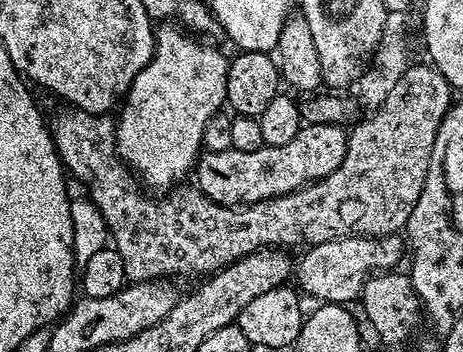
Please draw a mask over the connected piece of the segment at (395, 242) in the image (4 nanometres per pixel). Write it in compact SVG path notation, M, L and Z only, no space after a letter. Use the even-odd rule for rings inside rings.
M402 235L394 236L346 236L345 238L337 238L329 242L321 242L320 244L312 244L306 249L307 252L303 257L298 257L297 267L294 269L293 276L297 281L298 287L304 293L315 299L315 302L324 304L342 304L350 305L350 300L358 301L363 295L363 288L367 285L368 280L380 270L395 270L400 267L399 264L405 260L405 240Z

